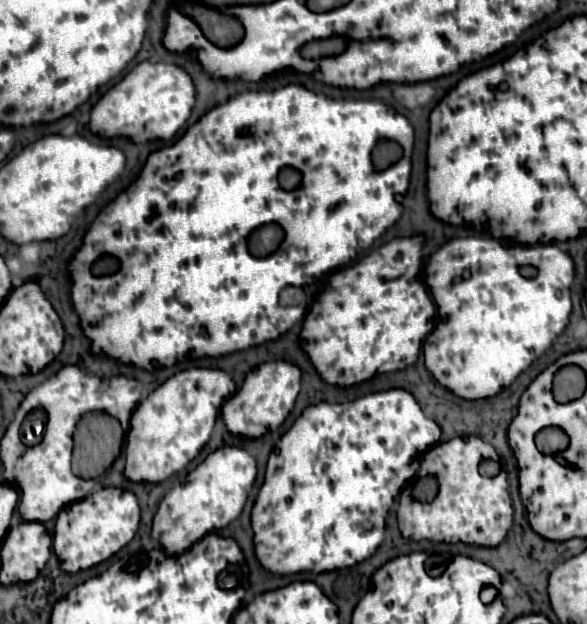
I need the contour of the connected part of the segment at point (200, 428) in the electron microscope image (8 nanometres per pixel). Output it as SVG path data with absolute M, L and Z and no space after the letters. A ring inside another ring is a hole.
M191 368L183 370L175 376L171 376L165 384L161 384L155 392L151 392L133 412L131 416L131 428L125 436L125 478L131 482L151 482L159 484L167 480L169 476L181 472L187 468L187 464L201 452L201 448L207 444L209 434L215 426L215 420L219 416L219 410L223 402L235 392L235 384L231 382L231 376L223 370L213 368Z

